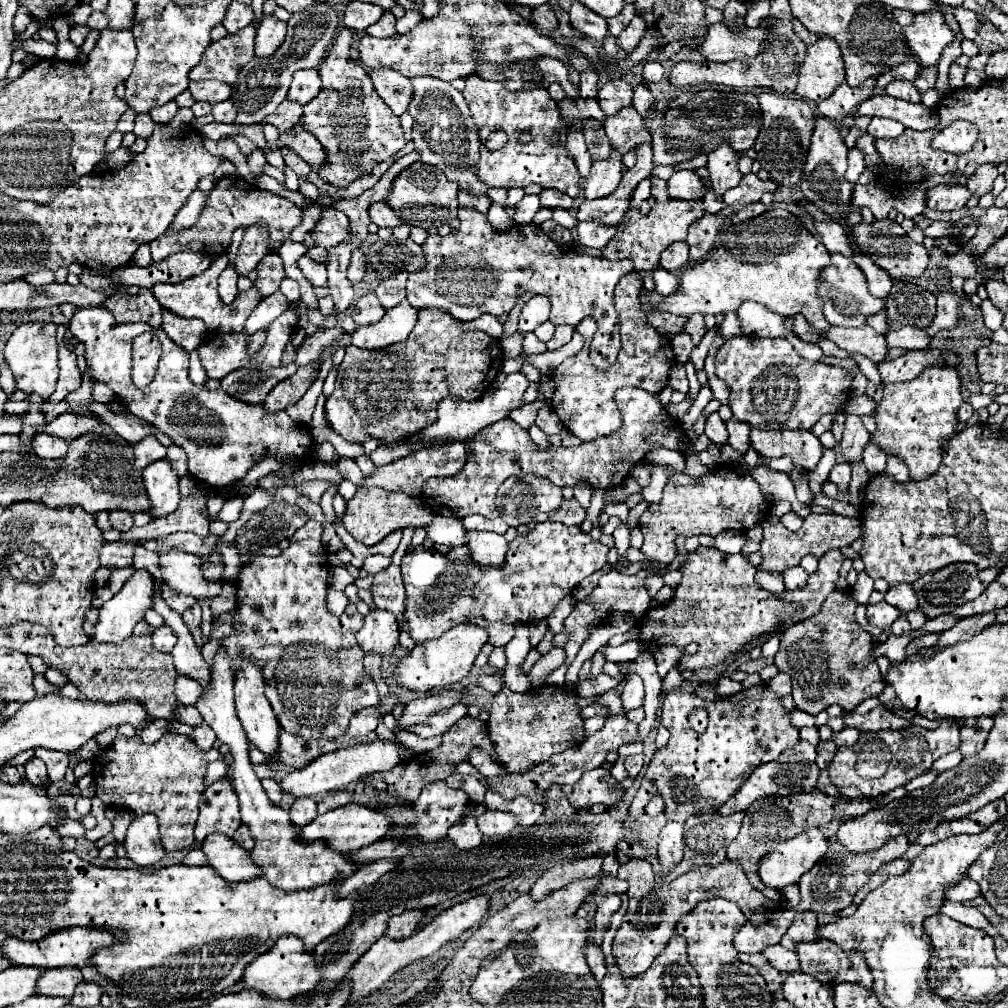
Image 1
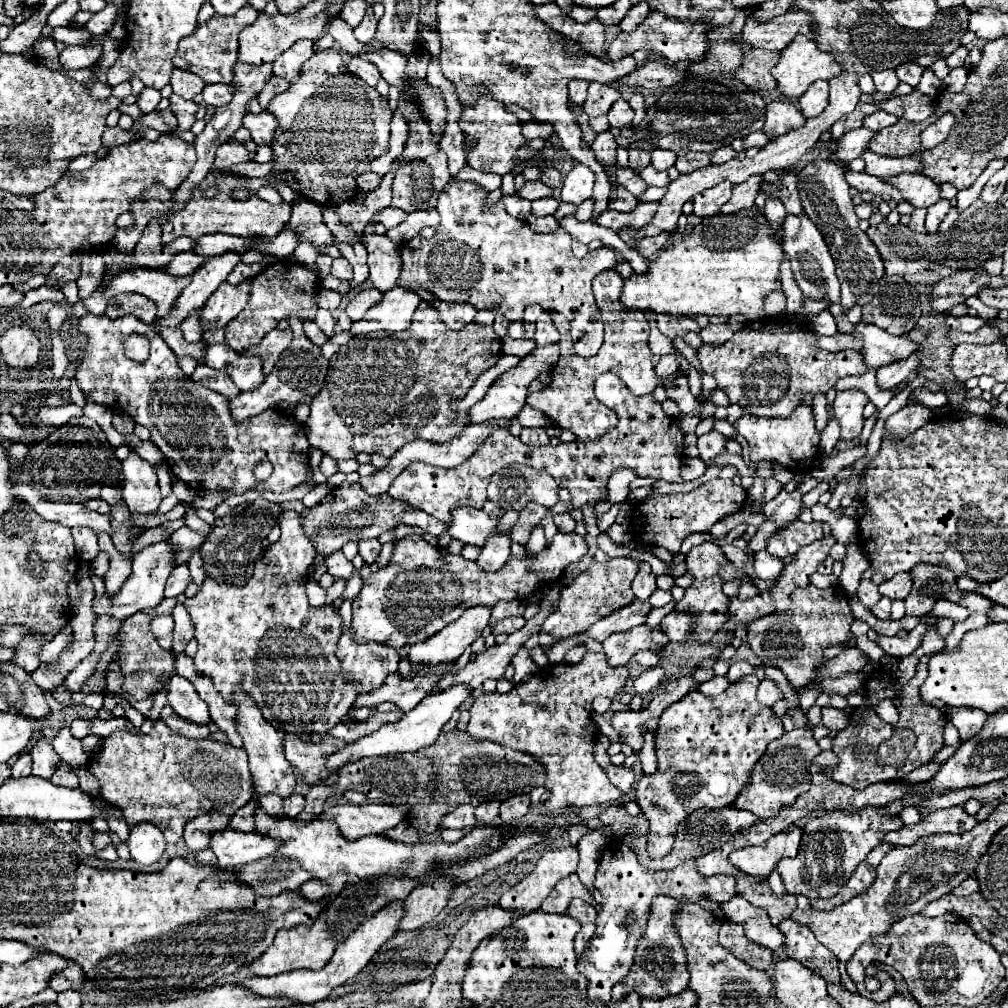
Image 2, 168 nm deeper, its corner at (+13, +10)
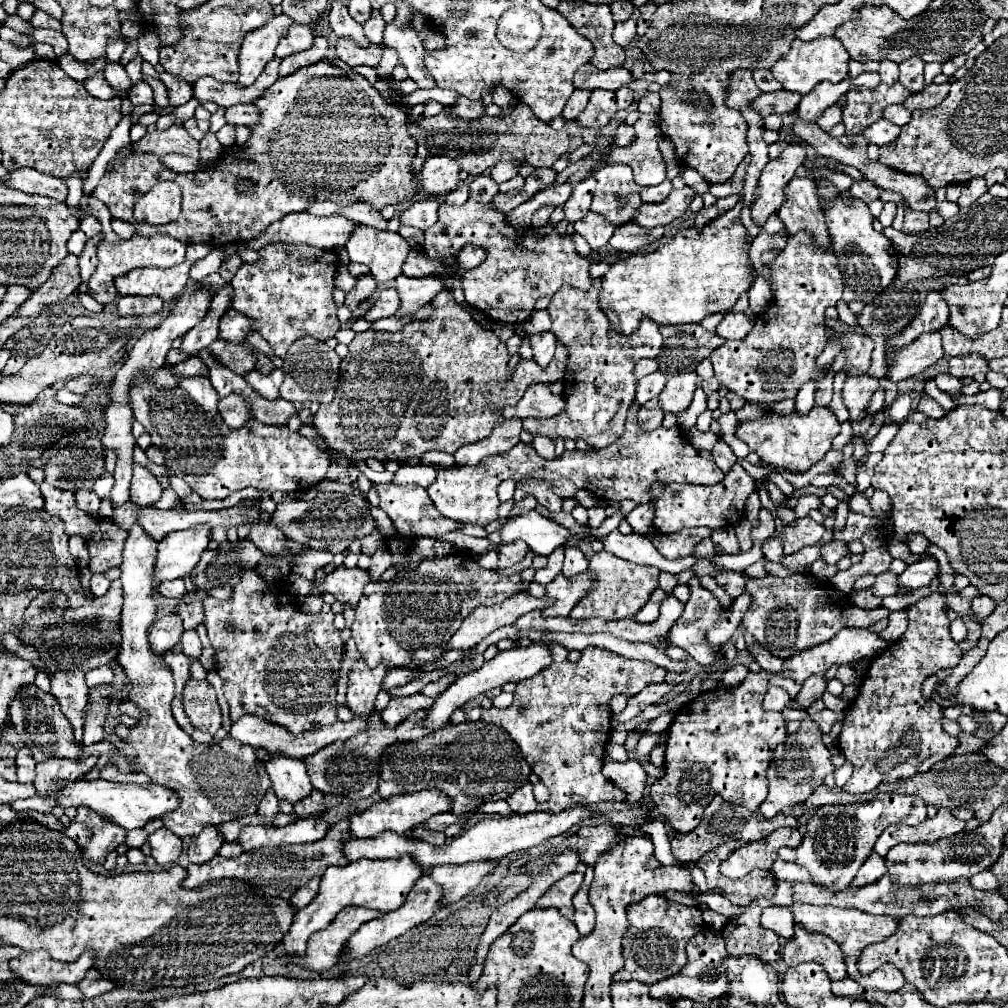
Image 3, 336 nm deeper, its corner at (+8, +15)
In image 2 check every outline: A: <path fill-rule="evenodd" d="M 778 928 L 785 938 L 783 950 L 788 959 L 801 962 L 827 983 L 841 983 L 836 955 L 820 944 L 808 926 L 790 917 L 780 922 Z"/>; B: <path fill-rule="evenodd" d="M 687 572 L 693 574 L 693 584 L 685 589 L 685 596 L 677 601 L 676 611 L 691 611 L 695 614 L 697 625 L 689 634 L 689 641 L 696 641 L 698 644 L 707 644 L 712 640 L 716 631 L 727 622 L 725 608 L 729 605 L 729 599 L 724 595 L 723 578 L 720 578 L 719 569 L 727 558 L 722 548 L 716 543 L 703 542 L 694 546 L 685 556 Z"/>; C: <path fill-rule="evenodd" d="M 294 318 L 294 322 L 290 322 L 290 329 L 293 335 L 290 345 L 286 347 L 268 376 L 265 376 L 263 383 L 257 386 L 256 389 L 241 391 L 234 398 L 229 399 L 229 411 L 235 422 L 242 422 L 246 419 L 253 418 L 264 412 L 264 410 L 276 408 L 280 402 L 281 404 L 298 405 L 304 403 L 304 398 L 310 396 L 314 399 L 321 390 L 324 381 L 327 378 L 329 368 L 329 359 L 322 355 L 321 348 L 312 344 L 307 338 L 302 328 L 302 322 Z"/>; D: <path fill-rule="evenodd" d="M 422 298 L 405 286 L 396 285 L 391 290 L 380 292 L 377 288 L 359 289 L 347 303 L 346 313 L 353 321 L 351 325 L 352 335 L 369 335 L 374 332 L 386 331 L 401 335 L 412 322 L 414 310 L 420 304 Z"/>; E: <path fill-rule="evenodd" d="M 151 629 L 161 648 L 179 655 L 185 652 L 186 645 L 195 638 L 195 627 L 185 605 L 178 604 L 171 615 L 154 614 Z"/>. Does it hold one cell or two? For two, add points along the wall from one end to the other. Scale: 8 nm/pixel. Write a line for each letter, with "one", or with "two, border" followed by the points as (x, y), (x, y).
A: one
B: one
C: one
D: two, border (383, 292), (381, 298), (365, 312), (364, 316), (353, 322)
E: two, border (172, 615), (174, 626), (171, 650)

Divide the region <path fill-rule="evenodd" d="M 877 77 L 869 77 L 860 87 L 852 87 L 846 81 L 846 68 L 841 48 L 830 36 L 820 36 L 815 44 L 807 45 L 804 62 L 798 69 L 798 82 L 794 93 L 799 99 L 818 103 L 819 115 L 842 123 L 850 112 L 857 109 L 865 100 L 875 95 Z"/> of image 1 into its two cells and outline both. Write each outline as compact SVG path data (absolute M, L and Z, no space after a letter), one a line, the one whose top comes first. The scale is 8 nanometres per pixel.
M820 36L815 44L807 45L794 90L799 99L819 103L829 98L843 81L846 81L846 68L837 41Z
M877 77L865 79L860 87L852 87L847 81L843 81L829 98L818 103L819 115L842 123L844 118L865 100L876 96L875 86L877 86Z

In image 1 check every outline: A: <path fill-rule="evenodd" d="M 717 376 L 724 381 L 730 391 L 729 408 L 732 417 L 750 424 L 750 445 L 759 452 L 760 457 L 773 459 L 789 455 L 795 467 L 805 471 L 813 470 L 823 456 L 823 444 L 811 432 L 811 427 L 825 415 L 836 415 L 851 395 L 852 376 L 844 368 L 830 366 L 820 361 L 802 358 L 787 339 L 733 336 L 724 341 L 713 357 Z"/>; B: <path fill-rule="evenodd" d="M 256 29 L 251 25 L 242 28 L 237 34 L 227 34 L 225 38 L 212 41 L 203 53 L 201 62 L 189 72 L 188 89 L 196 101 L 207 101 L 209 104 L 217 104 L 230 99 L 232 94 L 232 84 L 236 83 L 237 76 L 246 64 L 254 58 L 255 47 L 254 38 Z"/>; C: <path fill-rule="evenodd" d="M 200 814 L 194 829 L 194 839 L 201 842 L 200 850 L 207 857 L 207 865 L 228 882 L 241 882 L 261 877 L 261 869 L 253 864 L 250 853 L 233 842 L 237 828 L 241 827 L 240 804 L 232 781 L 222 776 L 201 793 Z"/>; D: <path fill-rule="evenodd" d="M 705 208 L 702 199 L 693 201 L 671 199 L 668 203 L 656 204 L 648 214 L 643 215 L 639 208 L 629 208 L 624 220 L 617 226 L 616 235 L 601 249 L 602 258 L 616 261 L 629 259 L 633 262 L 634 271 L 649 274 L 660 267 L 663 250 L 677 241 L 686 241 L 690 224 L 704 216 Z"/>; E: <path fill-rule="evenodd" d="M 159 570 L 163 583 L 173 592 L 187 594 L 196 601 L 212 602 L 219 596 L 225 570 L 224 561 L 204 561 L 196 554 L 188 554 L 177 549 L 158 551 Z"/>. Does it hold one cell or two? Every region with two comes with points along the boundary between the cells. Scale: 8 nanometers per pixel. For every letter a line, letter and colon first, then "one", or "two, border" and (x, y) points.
A: two, border (752, 428), (790, 428), (808, 429), (810, 431)
B: two, border (190, 81), (214, 78), (231, 85)
C: two, border (231, 837), (224, 833), (213, 832), (209, 833), (202, 840), (202, 843)
D: one
E: two, border (204, 561), (200, 565), (203, 575), (209, 580), (220, 579)

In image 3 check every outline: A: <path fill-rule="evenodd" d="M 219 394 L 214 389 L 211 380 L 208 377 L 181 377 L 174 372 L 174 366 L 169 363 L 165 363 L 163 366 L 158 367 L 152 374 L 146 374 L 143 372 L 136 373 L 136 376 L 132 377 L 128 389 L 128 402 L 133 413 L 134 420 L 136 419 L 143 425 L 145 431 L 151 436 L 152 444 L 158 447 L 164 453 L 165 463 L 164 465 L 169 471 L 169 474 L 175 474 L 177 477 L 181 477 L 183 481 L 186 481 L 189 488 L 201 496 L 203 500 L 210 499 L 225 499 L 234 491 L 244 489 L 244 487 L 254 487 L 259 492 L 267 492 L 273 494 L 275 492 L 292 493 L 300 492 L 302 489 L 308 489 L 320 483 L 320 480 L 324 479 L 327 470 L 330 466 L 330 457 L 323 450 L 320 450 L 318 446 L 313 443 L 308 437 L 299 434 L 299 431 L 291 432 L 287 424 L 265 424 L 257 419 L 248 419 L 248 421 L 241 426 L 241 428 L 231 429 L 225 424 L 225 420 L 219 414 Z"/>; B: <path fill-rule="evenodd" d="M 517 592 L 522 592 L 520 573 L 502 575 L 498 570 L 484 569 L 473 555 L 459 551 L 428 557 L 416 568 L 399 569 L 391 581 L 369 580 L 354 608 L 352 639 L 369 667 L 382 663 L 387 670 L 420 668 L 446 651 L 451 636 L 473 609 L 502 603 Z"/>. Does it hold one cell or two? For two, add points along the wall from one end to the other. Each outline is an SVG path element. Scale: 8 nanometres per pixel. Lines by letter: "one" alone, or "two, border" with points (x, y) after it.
A: one
B: one

